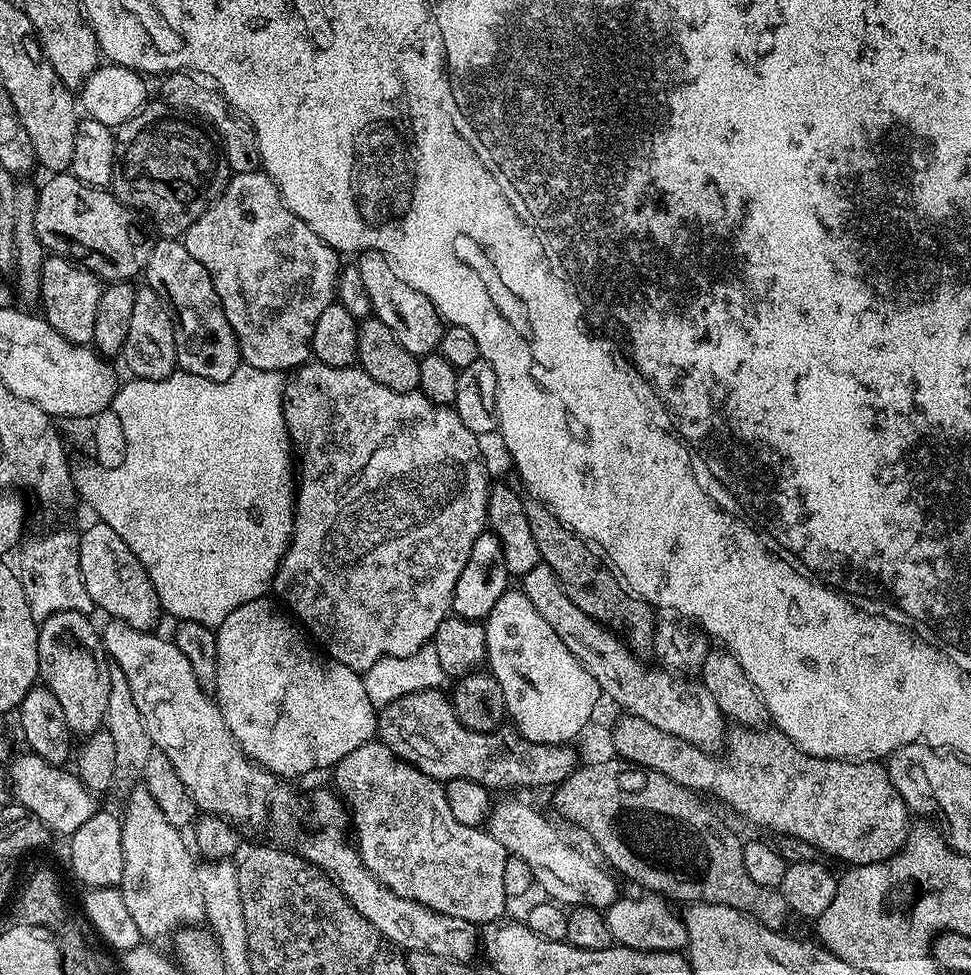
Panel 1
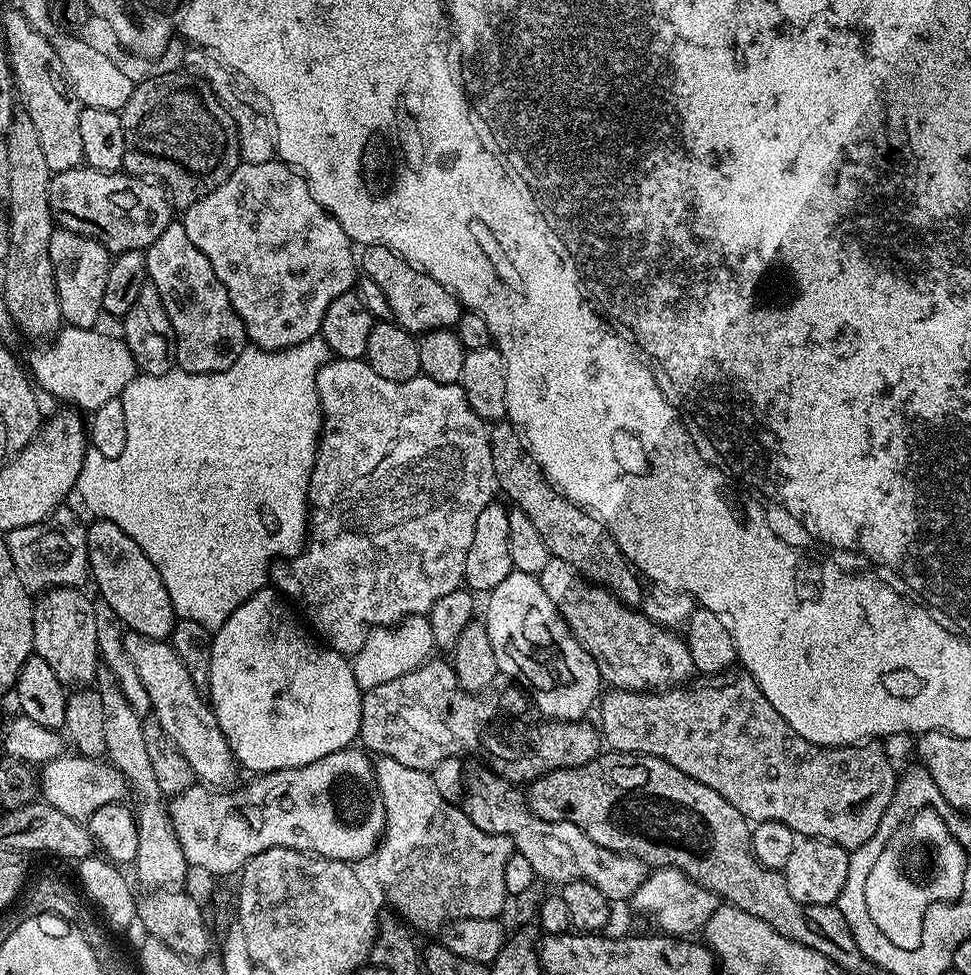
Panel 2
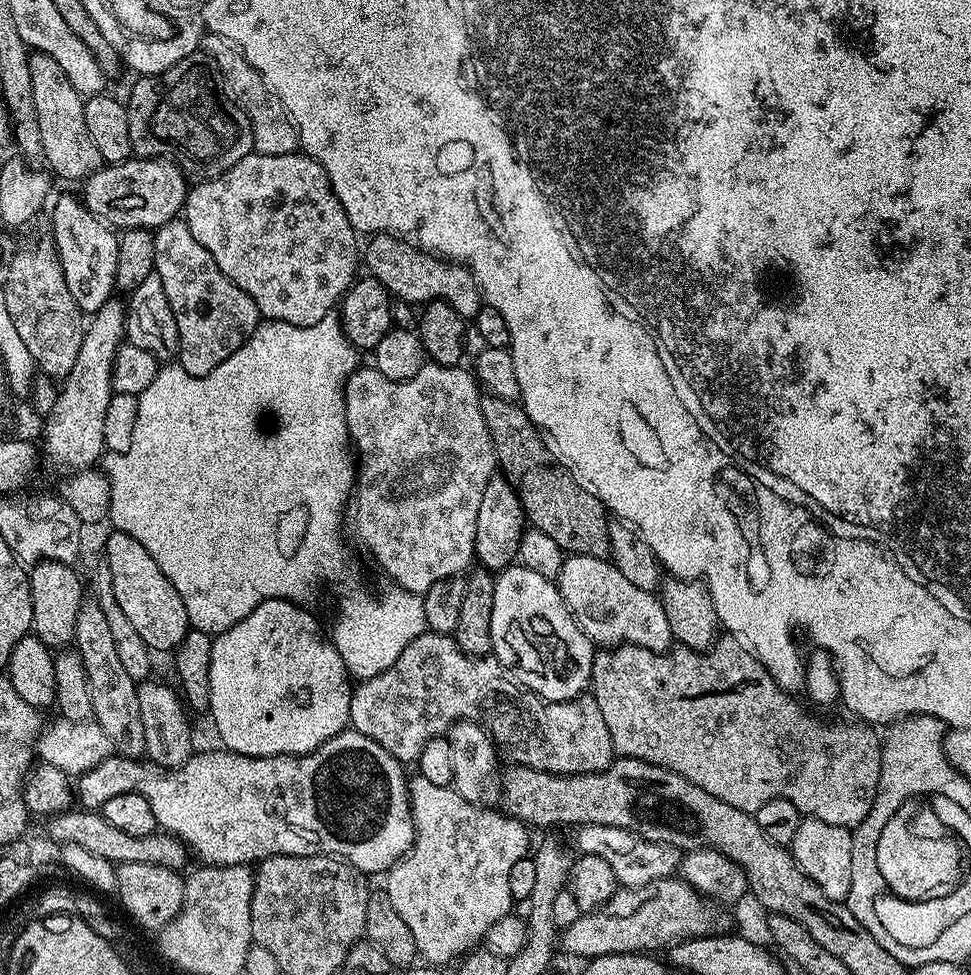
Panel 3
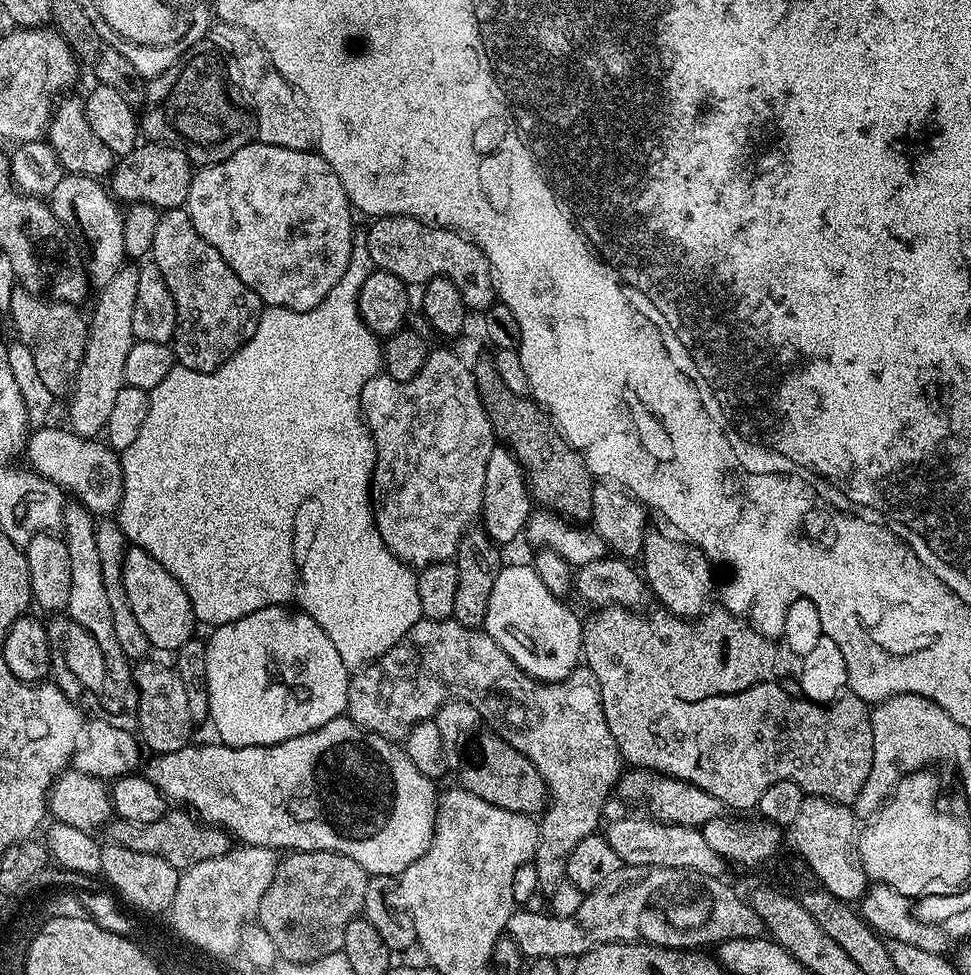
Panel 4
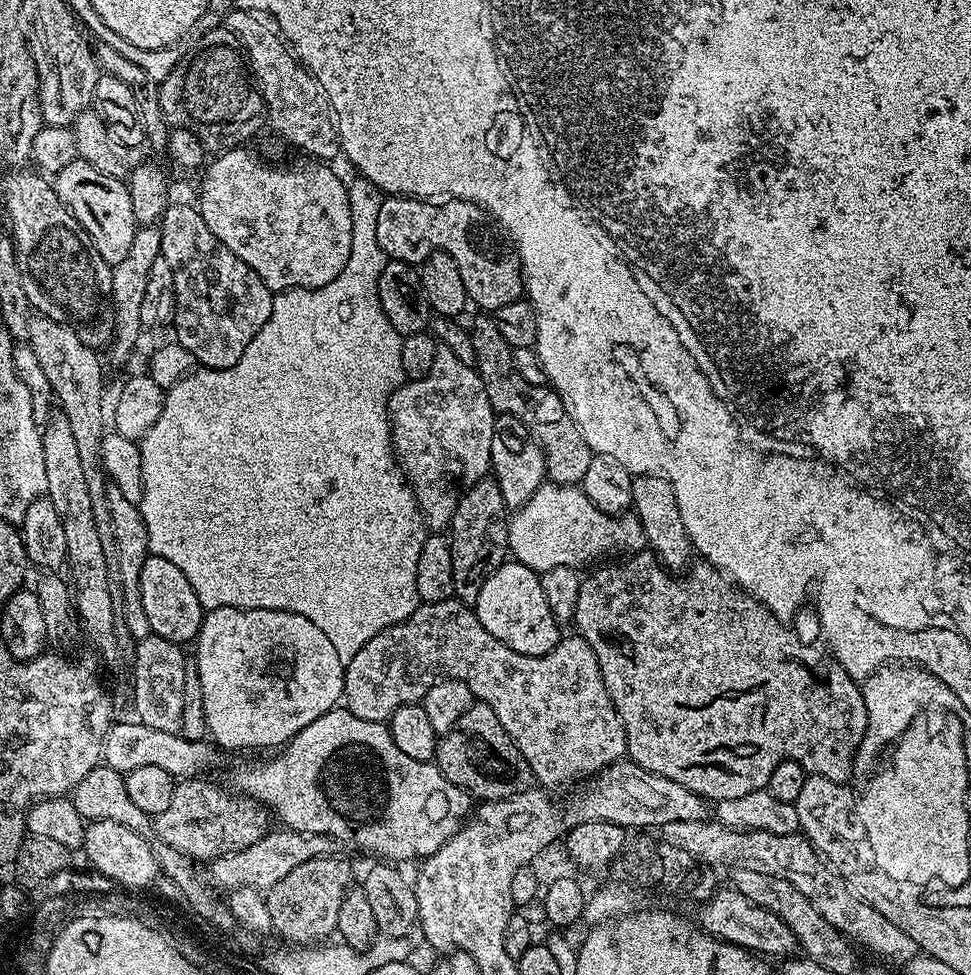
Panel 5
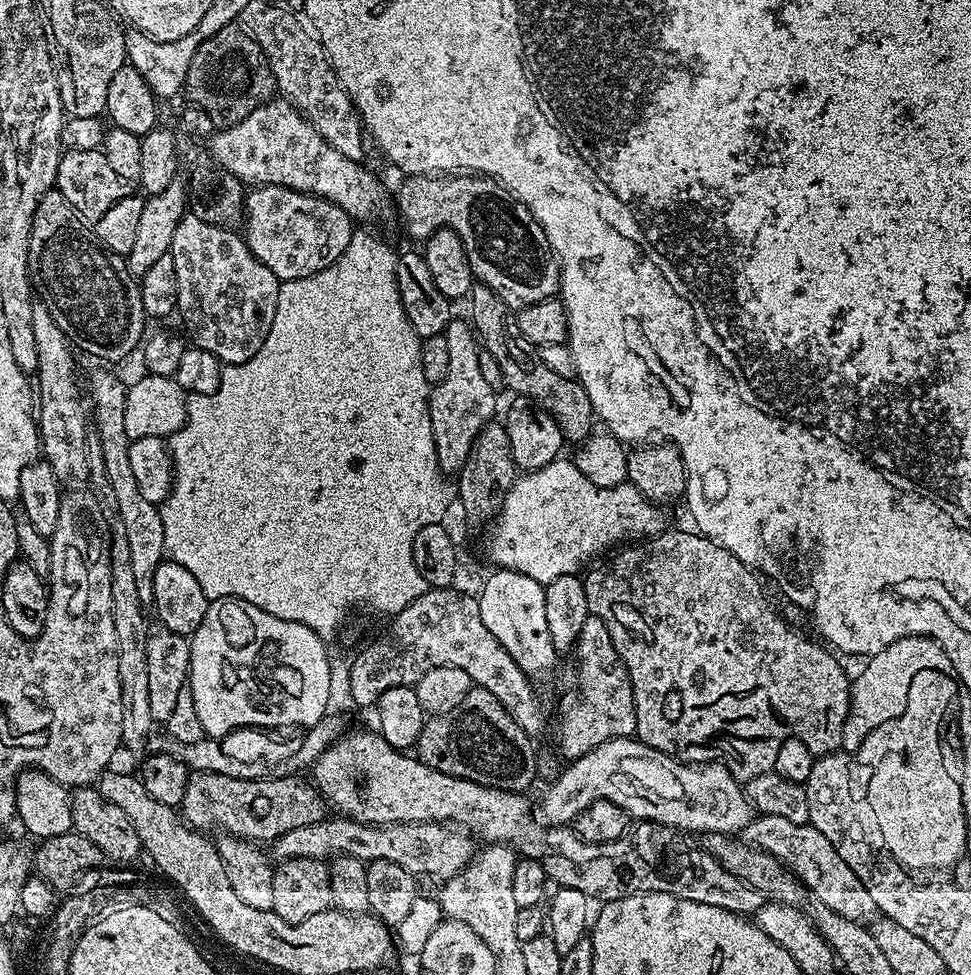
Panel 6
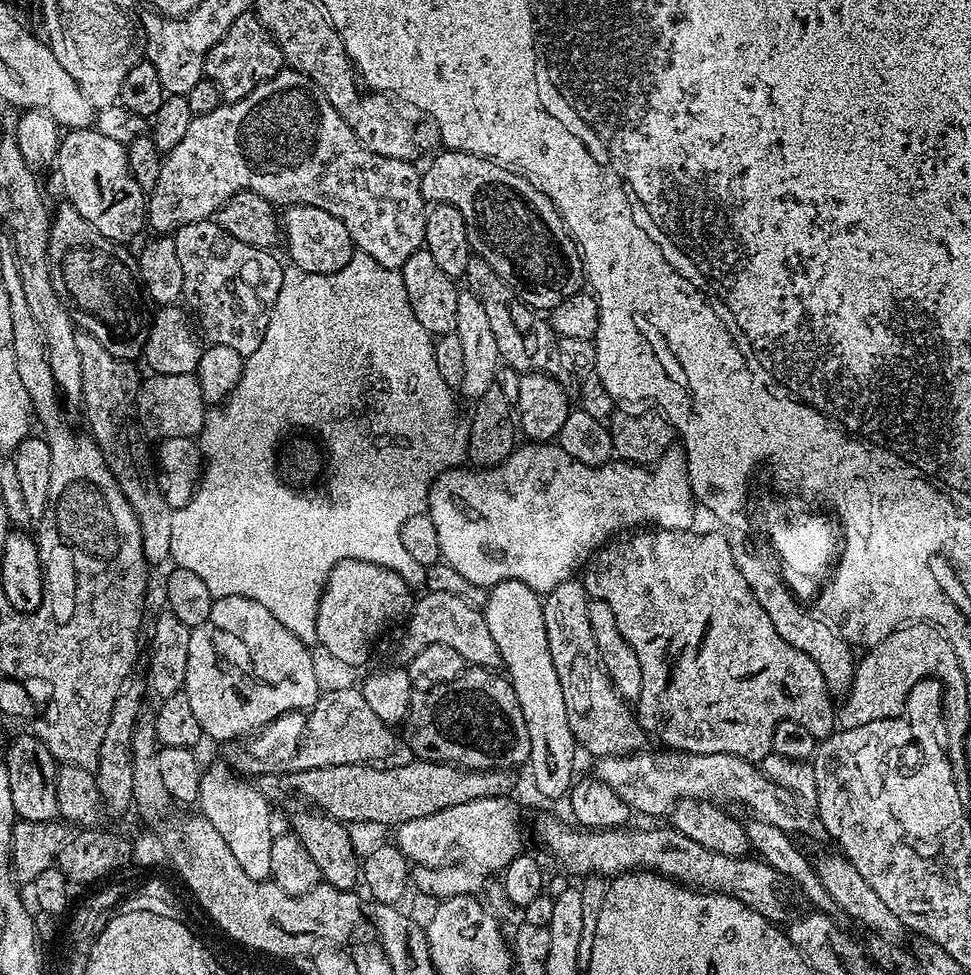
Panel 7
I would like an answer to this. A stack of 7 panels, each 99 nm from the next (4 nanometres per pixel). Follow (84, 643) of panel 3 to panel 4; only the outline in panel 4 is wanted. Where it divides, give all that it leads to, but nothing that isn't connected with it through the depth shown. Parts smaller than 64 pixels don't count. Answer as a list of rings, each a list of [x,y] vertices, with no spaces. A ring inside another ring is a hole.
[[[68,502],[64,505],[64,523],[62,525],[62,538],[66,542],[66,550],[70,550],[70,598],[66,609],[67,615],[89,632],[101,647],[108,667],[106,674],[106,691],[98,696],[98,702],[104,707],[103,715],[122,730],[135,733],[140,722],[140,692],[136,689],[134,668],[128,656],[122,654],[122,646],[118,646],[118,638],[114,638],[114,618],[110,618],[110,598],[106,598],[106,582],[102,580],[102,558],[98,558],[98,542],[96,541],[97,521],[93,513],[89,512],[79,502]]]

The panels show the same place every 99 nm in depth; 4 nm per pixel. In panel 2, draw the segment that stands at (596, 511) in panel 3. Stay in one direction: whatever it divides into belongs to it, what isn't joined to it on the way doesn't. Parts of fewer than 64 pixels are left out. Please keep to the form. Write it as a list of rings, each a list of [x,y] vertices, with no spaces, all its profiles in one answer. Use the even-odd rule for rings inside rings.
[[[496,422],[491,425],[490,450],[494,458],[494,474],[499,491],[505,492],[512,499],[511,503],[525,512],[530,522],[534,522],[534,527],[538,534],[542,534],[542,542],[546,542],[549,553],[555,559],[566,562],[569,569],[575,570],[586,580],[609,589],[624,604],[639,605],[641,581],[625,560],[608,529],[579,504],[565,499],[548,483],[539,462],[526,458],[526,445],[511,423]]]

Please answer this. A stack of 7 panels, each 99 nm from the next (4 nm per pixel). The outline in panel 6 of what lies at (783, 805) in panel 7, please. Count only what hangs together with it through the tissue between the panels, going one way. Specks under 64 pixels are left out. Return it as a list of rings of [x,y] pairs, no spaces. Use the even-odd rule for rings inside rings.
[[[619,736],[602,742],[602,746],[594,746],[594,750],[582,754],[577,760],[571,761],[567,767],[565,772],[563,769],[549,783],[553,784],[545,790],[544,801],[538,804],[539,811],[540,808],[544,811],[543,819],[552,826],[571,825],[579,812],[599,800],[609,800],[614,806],[626,810],[629,817],[636,820],[653,820],[656,824],[678,828],[685,834],[693,834],[692,832],[739,834],[754,815],[753,806],[744,794],[741,781],[735,780],[725,765],[719,762],[685,764],[672,756],[662,754],[662,750],[654,750],[643,744],[641,740],[630,736]]]

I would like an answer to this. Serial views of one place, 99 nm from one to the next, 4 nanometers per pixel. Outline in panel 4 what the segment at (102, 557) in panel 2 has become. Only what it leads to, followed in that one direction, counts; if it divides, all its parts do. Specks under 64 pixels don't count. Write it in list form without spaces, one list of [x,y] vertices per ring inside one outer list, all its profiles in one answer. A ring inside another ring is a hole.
[[[129,547],[124,554],[122,578],[126,586],[126,598],[130,598],[130,610],[134,610],[134,618],[138,618],[138,626],[142,626],[153,649],[161,648],[172,654],[186,641],[193,639],[192,627],[197,627],[198,621],[192,612],[190,598],[178,578],[174,578],[174,574],[170,574],[170,570],[166,570],[158,558],[141,548]]]

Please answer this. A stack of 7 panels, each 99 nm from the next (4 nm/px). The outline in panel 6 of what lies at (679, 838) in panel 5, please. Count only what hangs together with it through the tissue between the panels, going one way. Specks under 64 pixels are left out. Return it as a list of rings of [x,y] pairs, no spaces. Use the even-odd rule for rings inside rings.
[[[756,814],[738,836],[750,847],[781,860],[784,867],[804,885],[811,897],[822,902],[822,906],[830,906],[834,914],[842,914],[842,918],[865,926],[871,925],[872,921],[877,919],[878,909],[874,898],[870,898],[870,890],[862,886],[856,869],[844,861],[844,856],[834,850],[830,838],[826,838],[826,834],[822,834],[822,830],[818,830],[814,825]]]

